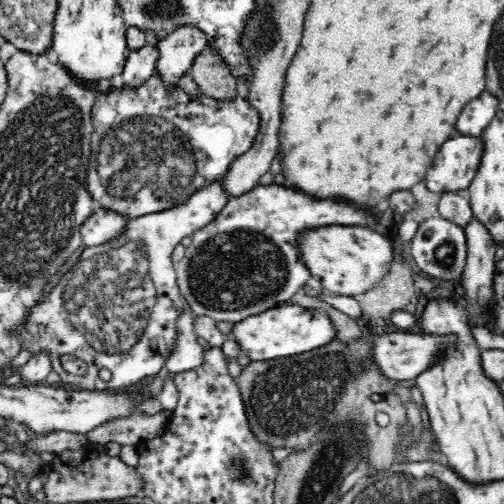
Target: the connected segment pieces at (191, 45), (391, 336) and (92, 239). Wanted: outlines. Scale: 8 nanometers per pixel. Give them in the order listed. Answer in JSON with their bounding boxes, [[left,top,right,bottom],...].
[[154,27,206,93],[366,328,456,381],[80,206,130,247]]

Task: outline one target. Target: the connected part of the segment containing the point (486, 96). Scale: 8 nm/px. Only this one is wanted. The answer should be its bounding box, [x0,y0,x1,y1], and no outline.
[456,90,498,137]

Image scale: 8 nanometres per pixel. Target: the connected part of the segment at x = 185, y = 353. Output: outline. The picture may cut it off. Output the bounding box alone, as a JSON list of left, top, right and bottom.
[164,305,206,374]

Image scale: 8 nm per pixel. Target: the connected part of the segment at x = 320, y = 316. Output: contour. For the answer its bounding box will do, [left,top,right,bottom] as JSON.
[233,302,338,361]

